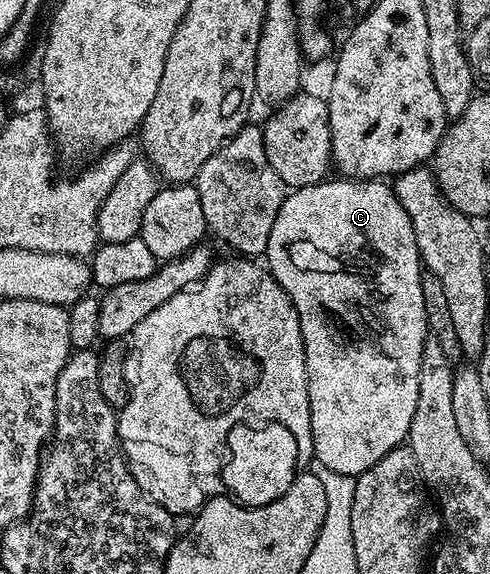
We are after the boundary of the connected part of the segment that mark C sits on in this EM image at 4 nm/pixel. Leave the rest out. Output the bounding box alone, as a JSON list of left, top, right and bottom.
[264,179,428,479]

